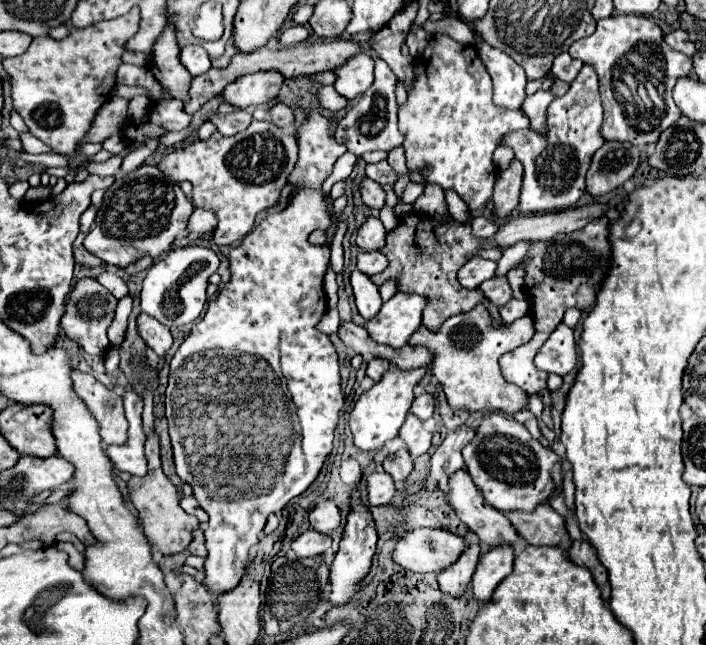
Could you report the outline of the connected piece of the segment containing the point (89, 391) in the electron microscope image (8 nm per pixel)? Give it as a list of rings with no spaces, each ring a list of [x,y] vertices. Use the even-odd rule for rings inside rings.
[[[78,368],[72,372],[74,390],[90,406],[90,412],[100,424],[100,436],[106,444],[126,442],[126,416],[122,408],[122,398],[98,382],[92,374],[84,374]]]

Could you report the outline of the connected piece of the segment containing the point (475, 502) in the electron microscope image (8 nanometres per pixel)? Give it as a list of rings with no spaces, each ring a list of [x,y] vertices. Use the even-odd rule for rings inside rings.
[[[458,470],[450,476],[448,500],[460,520],[490,548],[502,544],[512,546],[518,540],[518,532],[514,532],[510,520],[482,500],[482,494],[466,470]]]

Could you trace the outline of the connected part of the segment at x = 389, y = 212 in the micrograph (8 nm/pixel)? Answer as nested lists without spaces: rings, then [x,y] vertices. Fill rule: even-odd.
[[[384,186],[384,190],[386,190],[386,194],[388,194],[388,202],[386,202],[386,206],[382,208],[382,212],[380,212],[380,220],[382,220],[384,228],[386,228],[386,232],[392,232],[392,230],[394,230],[394,224],[398,222],[398,216],[394,214],[394,204],[396,204],[398,198],[396,198],[392,186]]]

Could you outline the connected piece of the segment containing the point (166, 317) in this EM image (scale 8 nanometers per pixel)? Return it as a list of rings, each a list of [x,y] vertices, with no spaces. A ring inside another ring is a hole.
[[[186,246],[170,250],[160,262],[156,262],[142,282],[142,312],[154,316],[168,328],[194,322],[206,304],[208,278],[218,270],[218,256],[204,246]]]

